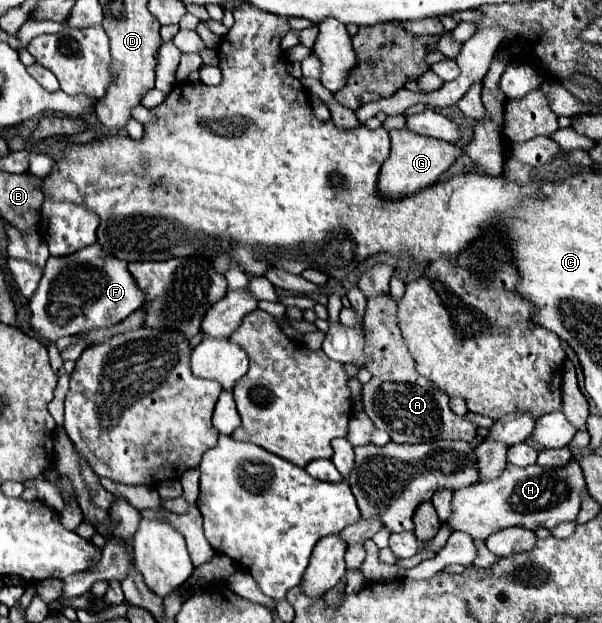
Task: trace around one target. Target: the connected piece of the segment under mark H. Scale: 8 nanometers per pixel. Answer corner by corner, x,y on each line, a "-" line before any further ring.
572,457
572,461
558,469
542,469
540,465
518,467
506,465
500,477
494,481
478,481
468,485
466,489
454,491
454,513
448,525
454,531
464,531
472,535
472,539
486,541
488,535
506,529
506,527
546,527
552,529
562,521
574,521
580,507
582,497
586,493
586,479
580,467
580,457

